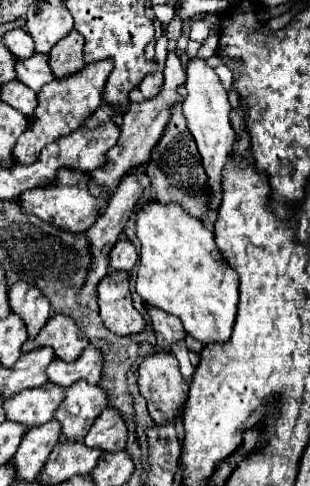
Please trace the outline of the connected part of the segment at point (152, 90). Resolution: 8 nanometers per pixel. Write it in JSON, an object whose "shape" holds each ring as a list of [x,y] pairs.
{"shape":[[[155,71],[155,73],[145,75],[145,79],[139,85],[139,91],[143,93],[145,99],[151,99],[151,97],[155,97],[161,91],[161,85],[163,85],[163,73]]]}

